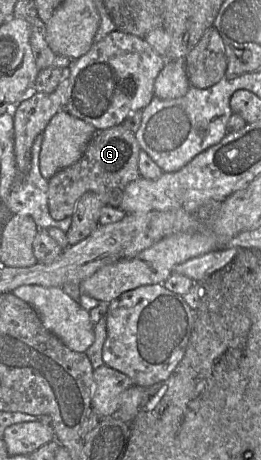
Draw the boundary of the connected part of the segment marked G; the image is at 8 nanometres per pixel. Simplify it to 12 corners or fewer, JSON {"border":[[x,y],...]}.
{"border":[[122,125],[96,131],[80,160],[48,181],[54,220],[95,193],[118,207],[141,177],[141,147]]}

